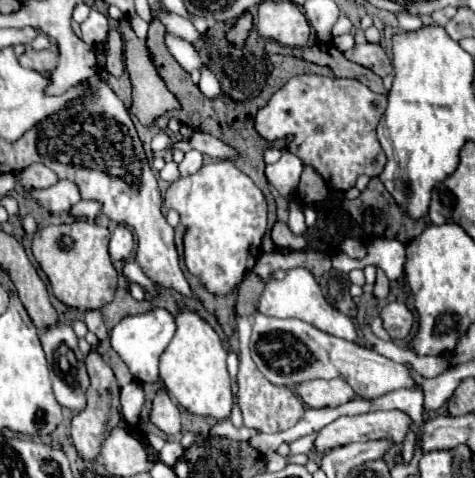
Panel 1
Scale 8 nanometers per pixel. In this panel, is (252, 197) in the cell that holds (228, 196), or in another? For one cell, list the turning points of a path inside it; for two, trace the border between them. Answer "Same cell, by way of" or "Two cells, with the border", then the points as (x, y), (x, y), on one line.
Same cell, by way of (240, 201)

